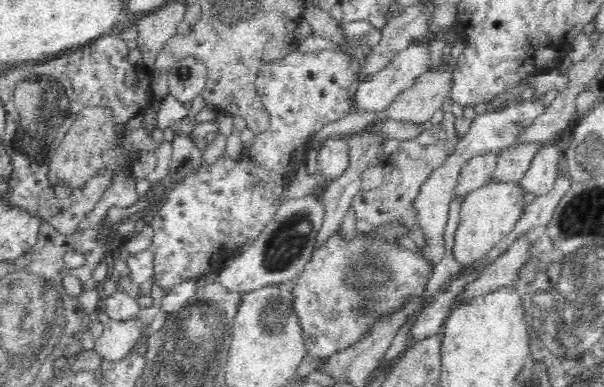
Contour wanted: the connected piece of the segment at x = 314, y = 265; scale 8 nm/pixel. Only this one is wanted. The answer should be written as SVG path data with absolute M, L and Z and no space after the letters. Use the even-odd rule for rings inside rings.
M337 231L333 237L330 237L318 250L315 250L309 261L303 265L302 269L295 275L291 295L293 295L293 312L299 320L302 336L305 342L306 352L315 358L329 357L337 351L347 348L354 344L362 334L367 331L368 326L381 313L381 310L396 306L405 295L409 293L421 293L425 290L426 283L432 275L431 268L427 260L422 257L418 250L406 246L393 245L385 241L365 241L356 235L345 240ZM363 301L366 305L374 307L375 317L373 319L367 316L355 315L351 307L355 303Z

